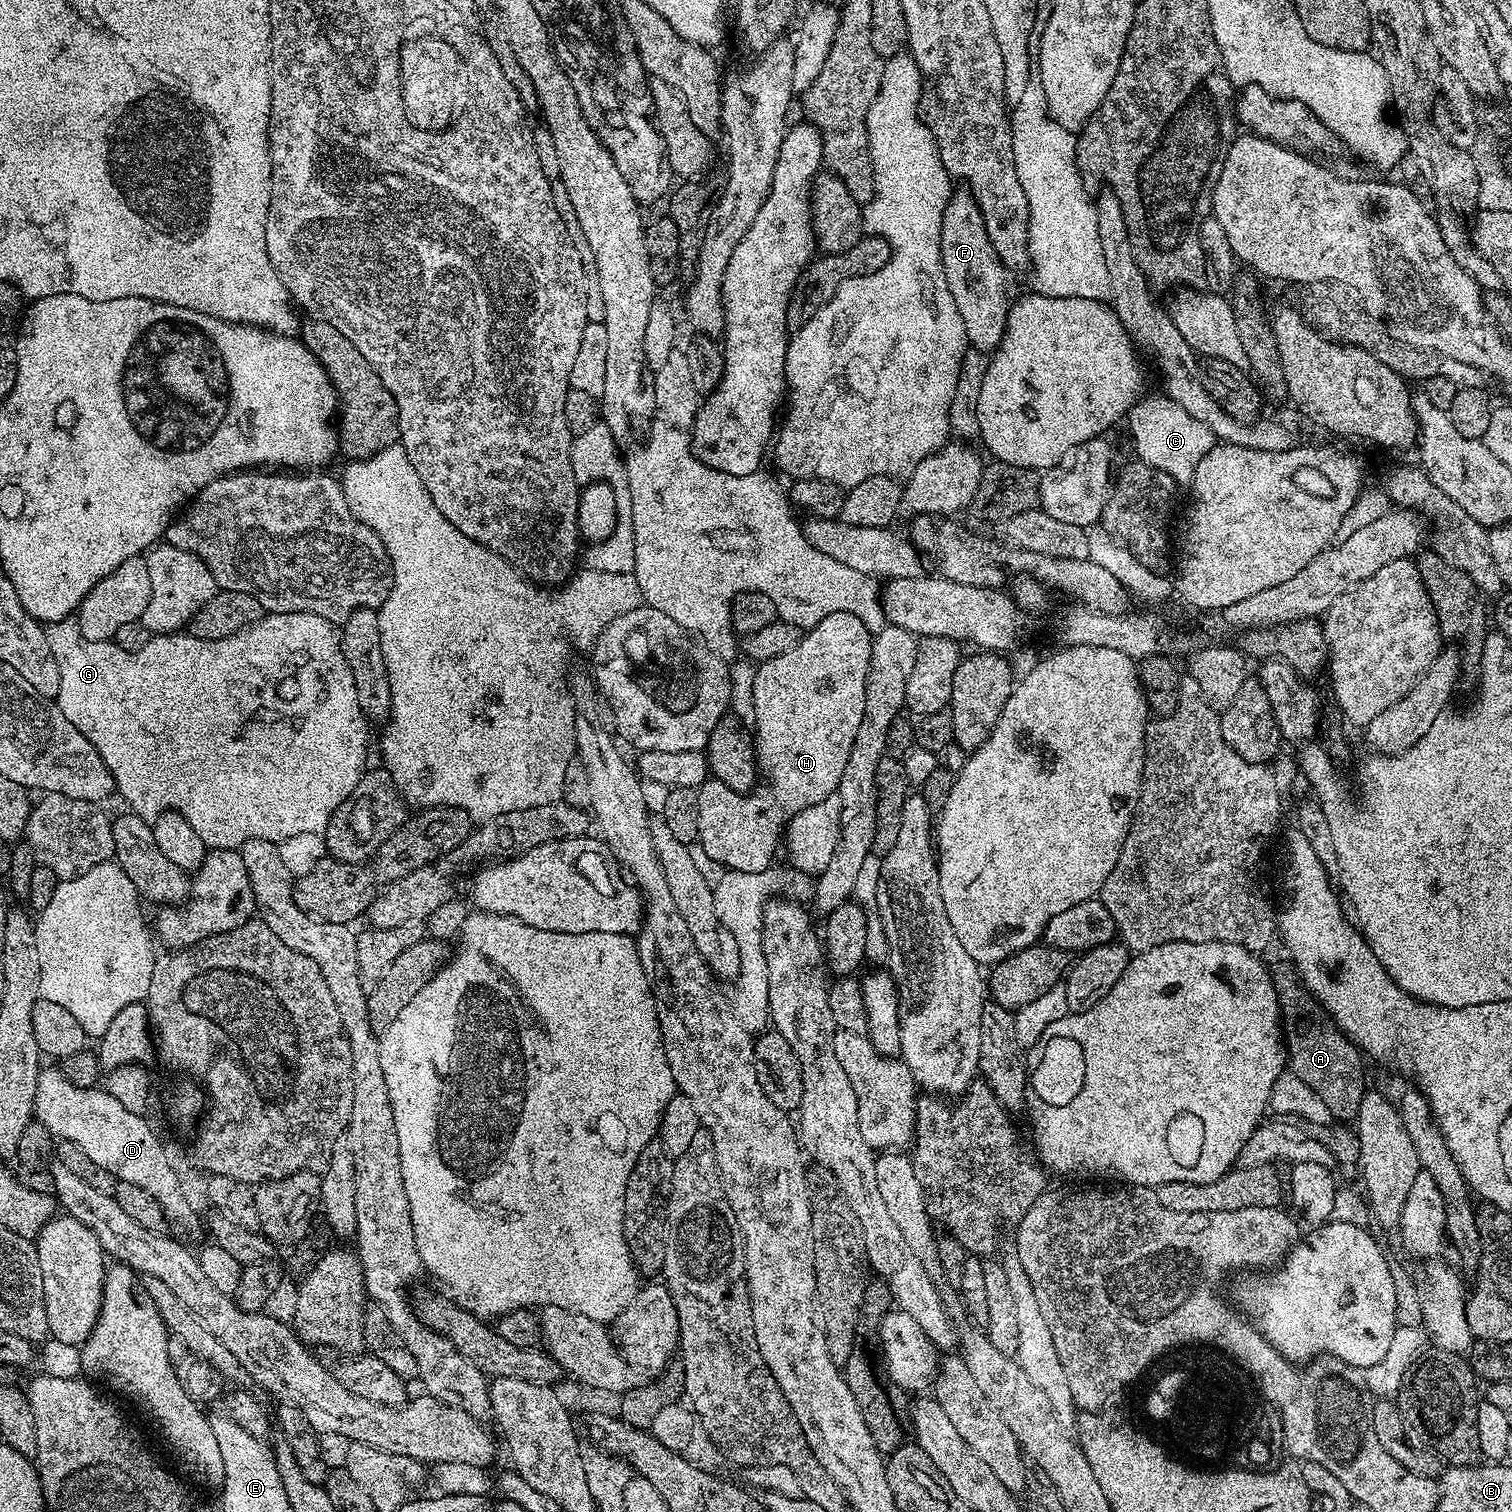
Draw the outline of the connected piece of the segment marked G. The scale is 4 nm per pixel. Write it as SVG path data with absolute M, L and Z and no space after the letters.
M273 612L243 632L235 632L233 636L203 640L191 634L156 634L142 650L133 652L120 649L112 640L88 641L72 622L53 623L47 629L47 634L54 662L58 662L60 679L54 703L60 707L62 714L66 714L66 718L70 718L70 722L74 722L74 726L78 726L78 730L82 730L82 734L86 734L86 738L90 738L94 750L98 750L102 762L106 762L114 778L118 796L128 800L127 807L149 822L171 812L179 814L187 824L194 826L194 834L202 838L205 849L239 850L251 840L283 842L296 834L323 833L334 810L338 810L338 806L350 798L349 788L326 788L326 778L328 774L332 776L332 768L336 768L334 772L340 776L346 776L344 780L350 786L350 768L369 767L369 717L358 702L354 674L346 662L346 654L342 654L340 632L331 620L309 612Z

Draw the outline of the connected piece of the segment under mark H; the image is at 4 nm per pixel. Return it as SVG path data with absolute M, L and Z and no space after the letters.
M845 612L830 614L826 618L822 618L822 622L818 622L816 627L807 629L801 636L804 637L793 648L788 648L785 652L784 649L777 651L776 656L761 663L757 667L756 677L752 680L753 721L751 720L751 723L754 725L756 758L761 769L768 768L768 788L760 786L745 794L730 790L730 786L709 778L698 789L698 842L705 847L706 853L710 854L711 858L720 862L730 872L758 874L772 867L774 864L772 855L775 854L776 847L779 844L781 847L782 833L786 828L786 816L784 820L784 812L788 812L787 814L801 812L818 802L822 802L826 797L835 793L836 787L840 784L840 779L842 778L842 770L846 770L846 758L850 758L850 746L854 746L854 734L858 734L858 725L862 722L862 710L866 710L866 678L870 670L870 654L872 653L874 636L870 631L869 625L865 624L863 618L854 614L846 614Z

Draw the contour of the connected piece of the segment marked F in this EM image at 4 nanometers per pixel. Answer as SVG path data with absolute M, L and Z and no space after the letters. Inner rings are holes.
M967 190L953 191L942 214L940 253L942 270L946 274L946 286L950 286L954 306L958 306L958 314L962 314L969 345L973 349L991 353L1002 342L1006 330L1010 307L1007 280L1009 277L1006 275L1004 263L994 252L990 234L986 234L982 210Z

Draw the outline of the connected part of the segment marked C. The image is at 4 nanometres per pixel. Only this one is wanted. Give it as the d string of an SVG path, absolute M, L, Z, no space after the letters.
M1163 394L1147 396L1137 400L1126 417L1128 432L1132 435L1132 448L1136 451L1135 459L1149 468L1166 473L1181 485L1191 485L1198 462L1202 462L1202 458L1206 458L1212 449L1212 432L1205 424L1198 422L1198 418L1190 418L1190 414L1186 414L1186 410L1182 410L1182 406L1170 397Z

